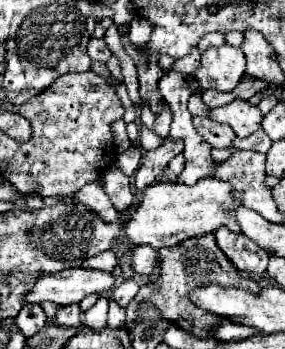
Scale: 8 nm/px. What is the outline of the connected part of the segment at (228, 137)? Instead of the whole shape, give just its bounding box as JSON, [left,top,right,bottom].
[193,116,235,148]

